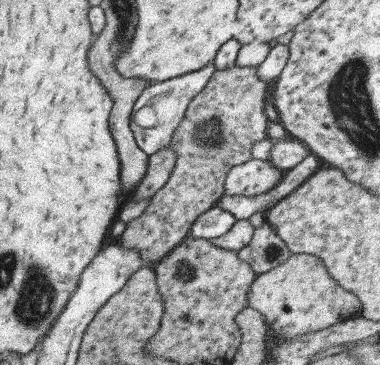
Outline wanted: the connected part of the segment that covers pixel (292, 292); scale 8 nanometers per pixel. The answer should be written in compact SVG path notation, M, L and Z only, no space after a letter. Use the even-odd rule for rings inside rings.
M307 253L291 254L274 269L257 274L249 289L248 306L264 316L272 340L318 332L364 313L360 299L335 283L319 257Z

